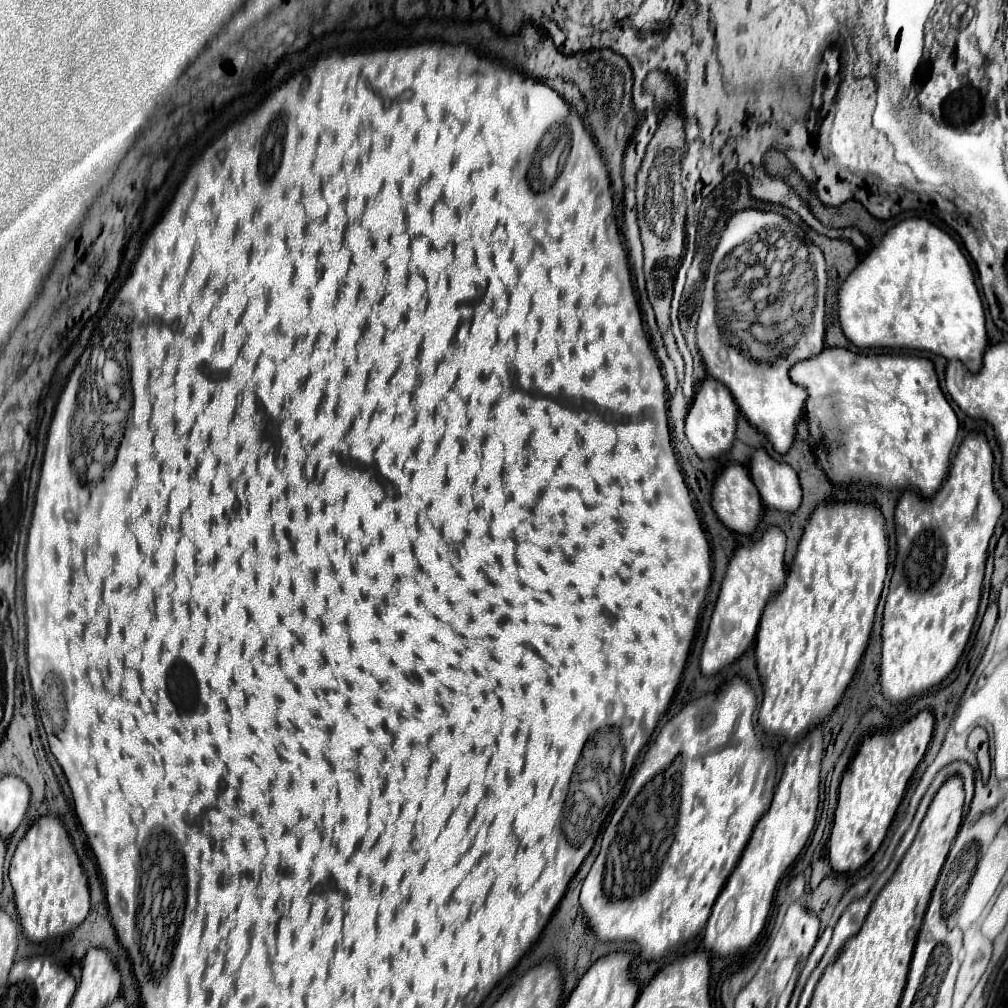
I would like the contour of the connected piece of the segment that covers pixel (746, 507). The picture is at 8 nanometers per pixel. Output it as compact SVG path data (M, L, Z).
M725 466L723 472L715 478L711 498L713 510L727 528L739 534L751 534L755 530L763 506L745 466Z

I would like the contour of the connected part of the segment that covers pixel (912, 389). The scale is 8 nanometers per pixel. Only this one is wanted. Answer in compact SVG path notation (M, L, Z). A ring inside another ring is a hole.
M825 346L819 354L799 360L789 370L791 380L809 392L805 414L809 422L811 450L831 482L849 484L853 480L875 482L881 488L915 488L923 496L933 496L949 470L951 448L957 438L959 422L945 400L933 362L909 354L861 356L847 348Z

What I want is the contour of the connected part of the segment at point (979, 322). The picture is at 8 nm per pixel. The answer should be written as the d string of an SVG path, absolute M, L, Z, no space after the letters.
M909 218L899 222L895 228L891 228L885 238L874 246L868 255L863 258L857 268L847 276L847 280L843 282L841 290L839 290L839 320L841 320L841 328L845 332L845 336L859 348L911 348L911 350L929 350L935 352L939 356L945 356L947 360L961 360L971 372L979 372L983 366L983 352L987 348L987 330L985 330L985 310L983 310L983 302L979 298L977 286L975 286L975 278L971 272L971 266L967 262L967 258L963 256L961 248L957 246L957 242L943 232L941 228L937 228L935 224L923 220L923 218Z

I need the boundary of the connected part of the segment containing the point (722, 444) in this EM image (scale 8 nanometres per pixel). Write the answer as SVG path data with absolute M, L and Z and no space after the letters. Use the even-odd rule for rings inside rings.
M705 378L693 398L693 404L685 418L685 436L693 446L695 454L703 460L717 458L719 454L727 452L735 440L735 426L737 426L739 406L735 404L729 388L715 378Z

